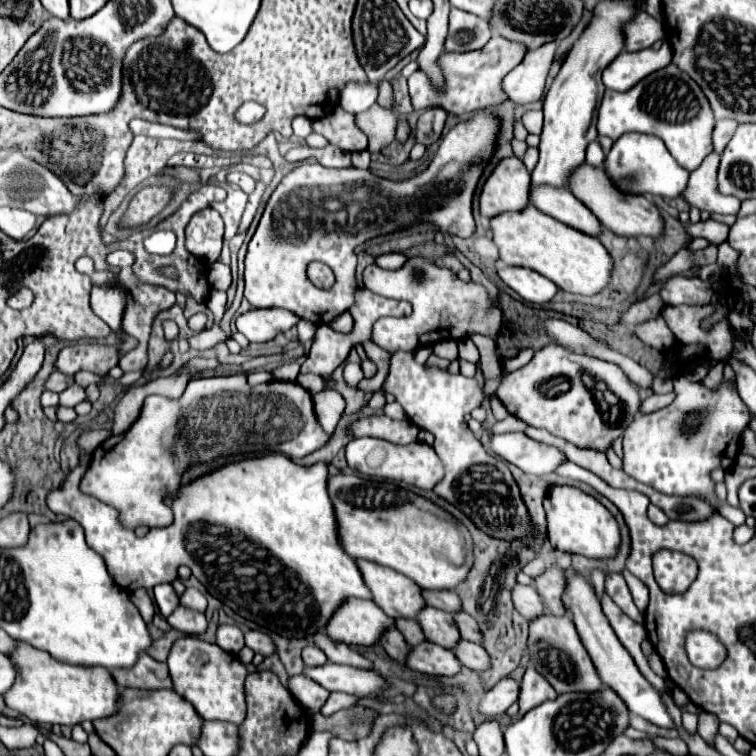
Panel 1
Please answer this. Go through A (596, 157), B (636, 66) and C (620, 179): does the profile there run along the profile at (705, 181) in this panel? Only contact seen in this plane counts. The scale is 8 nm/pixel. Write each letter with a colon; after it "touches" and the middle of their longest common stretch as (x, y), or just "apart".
A: apart
B: apart
C: touches (686, 184)

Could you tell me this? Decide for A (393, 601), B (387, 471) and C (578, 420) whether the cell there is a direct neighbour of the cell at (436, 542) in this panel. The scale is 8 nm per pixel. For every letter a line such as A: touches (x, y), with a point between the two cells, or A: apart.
A: touches (392, 569)
B: touches (356, 472)
C: apart

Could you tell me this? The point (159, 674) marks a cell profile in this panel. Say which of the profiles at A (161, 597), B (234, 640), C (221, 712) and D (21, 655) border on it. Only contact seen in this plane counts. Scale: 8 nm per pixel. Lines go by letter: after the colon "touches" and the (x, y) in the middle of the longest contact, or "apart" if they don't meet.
A: apart
B: apart
C: touches (169, 675)
D: touches (114, 680)

